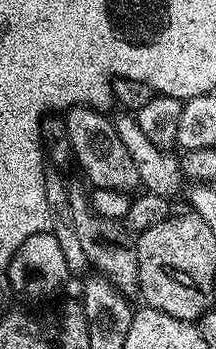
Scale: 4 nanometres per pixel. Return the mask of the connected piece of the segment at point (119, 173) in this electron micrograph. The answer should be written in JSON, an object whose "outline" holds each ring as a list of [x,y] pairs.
{"outline":[[[75,106],[65,113],[64,119],[64,134],[70,140],[77,167],[82,167],[83,174],[91,180],[94,188],[133,193],[134,187],[139,187],[136,162],[132,162],[132,154],[128,154],[124,142],[120,142],[120,134],[116,134],[116,126],[109,115],[106,117],[93,108]]]}

